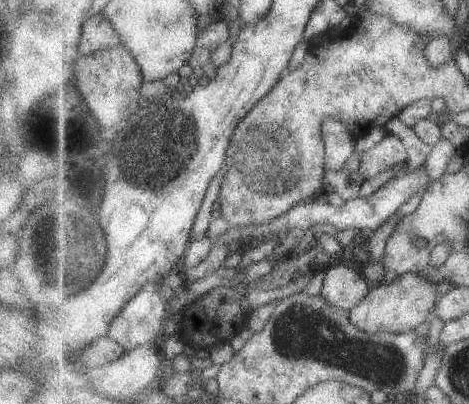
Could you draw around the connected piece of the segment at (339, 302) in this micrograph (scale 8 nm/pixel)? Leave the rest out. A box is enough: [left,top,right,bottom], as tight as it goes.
[321,266,373,312]

